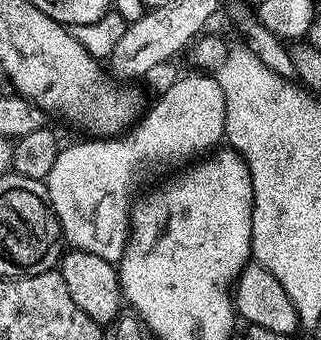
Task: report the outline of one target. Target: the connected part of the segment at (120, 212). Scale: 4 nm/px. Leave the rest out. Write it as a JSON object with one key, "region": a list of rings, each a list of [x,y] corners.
{"region":[[[206,71],[194,72],[172,82],[155,99],[154,106],[151,109],[149,106],[125,133],[116,137],[86,139],[90,141],[78,141],[67,149],[66,146],[59,148],[56,163],[52,163],[52,171],[48,171],[45,183],[67,246],[91,252],[113,263],[121,261],[130,239],[130,210],[136,197],[134,184],[138,176],[150,173],[161,165],[167,165],[170,171],[181,170],[187,163],[209,154],[223,140],[226,131],[224,91],[217,76]]]}

